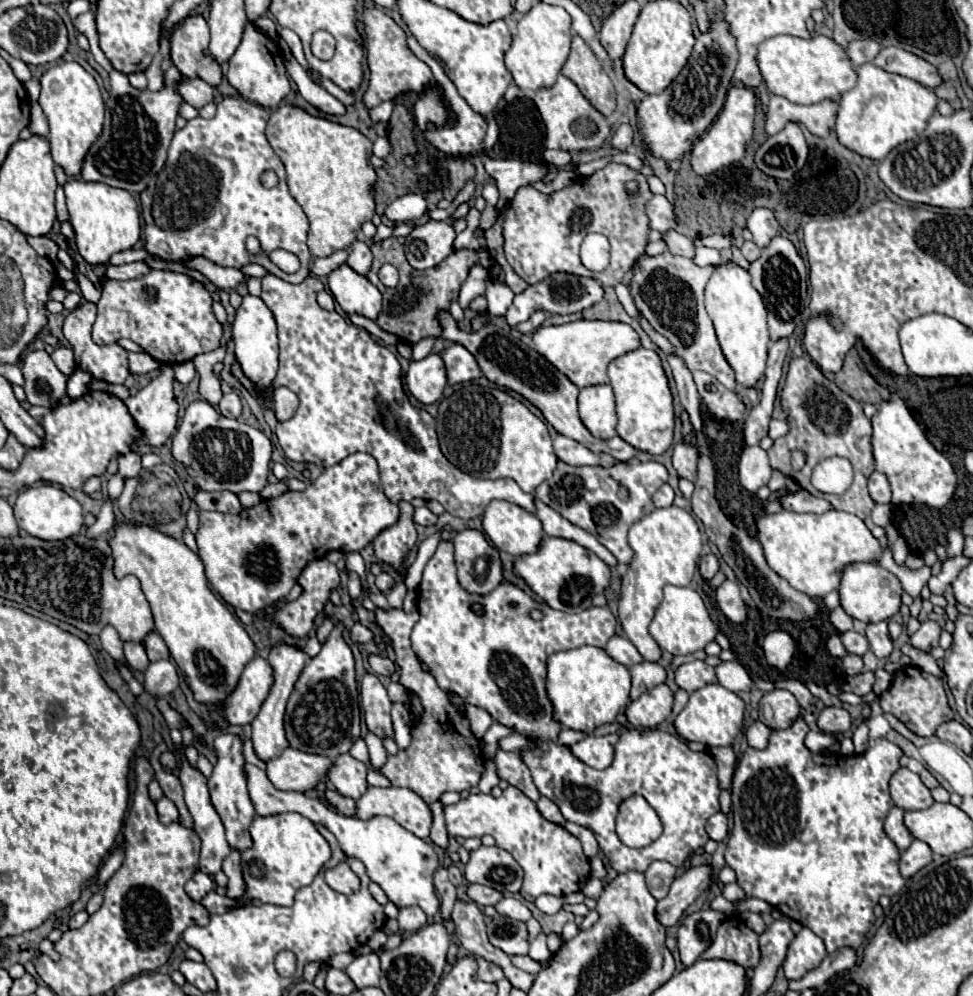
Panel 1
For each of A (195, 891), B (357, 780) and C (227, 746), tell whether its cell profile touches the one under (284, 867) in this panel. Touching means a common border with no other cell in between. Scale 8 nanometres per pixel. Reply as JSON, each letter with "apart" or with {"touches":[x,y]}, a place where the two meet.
{"A":"apart","B":"apart","C":{"touches":[250,835]}}

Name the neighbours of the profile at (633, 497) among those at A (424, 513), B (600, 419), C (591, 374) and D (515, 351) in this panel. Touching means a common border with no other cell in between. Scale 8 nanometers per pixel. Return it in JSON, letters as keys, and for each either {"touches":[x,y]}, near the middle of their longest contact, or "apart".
{"A":"apart","B":"apart","C":"apart","D":{"touches":[628,461]}}

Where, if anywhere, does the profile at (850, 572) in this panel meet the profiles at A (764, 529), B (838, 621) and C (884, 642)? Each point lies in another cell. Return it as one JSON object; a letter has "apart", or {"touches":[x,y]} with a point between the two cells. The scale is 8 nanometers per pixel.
{"A":{"touches":[853,563]},"B":{"touches":[846,612]},"C":{"touches":[877,621]}}

